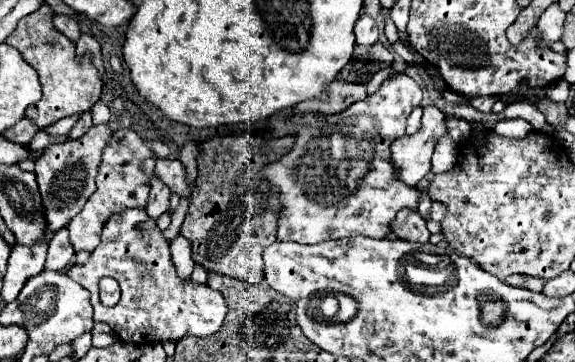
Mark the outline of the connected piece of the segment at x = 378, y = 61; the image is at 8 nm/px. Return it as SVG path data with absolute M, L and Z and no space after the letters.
M380 41L372 47L356 45L350 65L346 65L346 69L342 69L338 73L338 79L366 85L374 73L378 73L380 69L390 67L390 65L392 65L392 55Z

